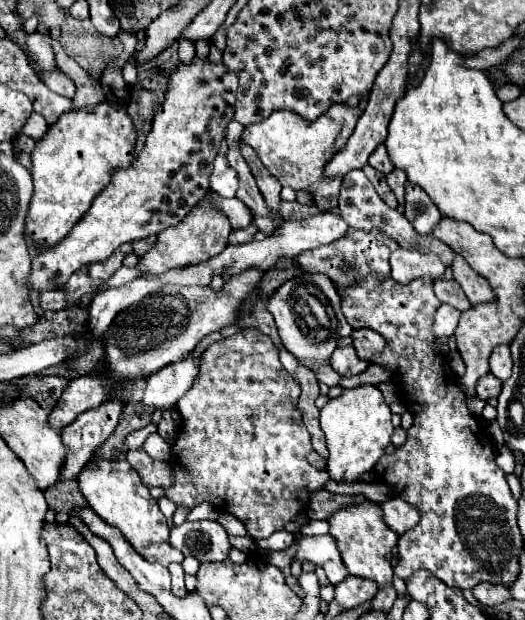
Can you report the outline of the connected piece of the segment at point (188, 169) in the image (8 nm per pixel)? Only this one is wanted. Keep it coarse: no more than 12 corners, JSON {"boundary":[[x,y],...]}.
{"boundary":[[194,56],[144,148],[60,246],[36,292],[176,226],[208,192],[238,76]]}

